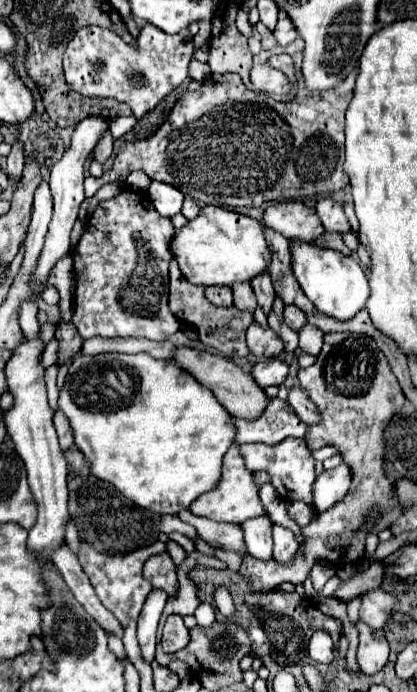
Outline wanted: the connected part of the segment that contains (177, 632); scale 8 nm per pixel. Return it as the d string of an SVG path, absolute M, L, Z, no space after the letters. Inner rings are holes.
M171 614L163 628L163 640L161 646L167 654L175 654L183 650L189 642L189 630L183 624L183 618L179 614Z

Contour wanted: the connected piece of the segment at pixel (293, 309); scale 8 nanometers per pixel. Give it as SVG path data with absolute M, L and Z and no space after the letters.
M285 306L285 324L287 324L291 330L299 332L299 330L307 324L307 316L305 316L305 312L303 312L301 308L297 308L297 306Z

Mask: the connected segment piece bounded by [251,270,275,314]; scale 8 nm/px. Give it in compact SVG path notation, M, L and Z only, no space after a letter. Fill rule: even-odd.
M265 270L263 274L255 276L255 278L251 280L251 286L253 286L253 290L255 290L255 296L257 296L259 306L263 306L265 314L269 314L271 304L273 304L273 298L275 298L275 290L273 290L273 282L271 282L269 272Z

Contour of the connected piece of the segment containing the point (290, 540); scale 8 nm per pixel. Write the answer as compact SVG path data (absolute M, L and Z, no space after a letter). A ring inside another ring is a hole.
M273 524L273 540L275 540L275 548L273 548L275 562L289 566L289 562L295 560L295 554L297 554L297 542L293 532Z

